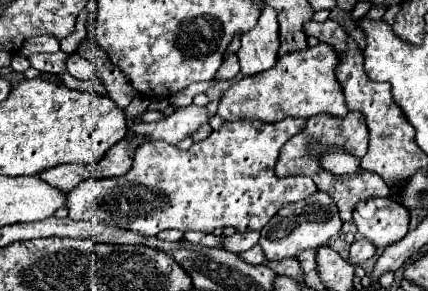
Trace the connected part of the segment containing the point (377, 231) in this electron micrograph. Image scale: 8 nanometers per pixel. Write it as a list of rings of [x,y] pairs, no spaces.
[[[370,198],[354,206],[352,222],[374,246],[386,248],[408,232],[410,212],[392,198]]]

